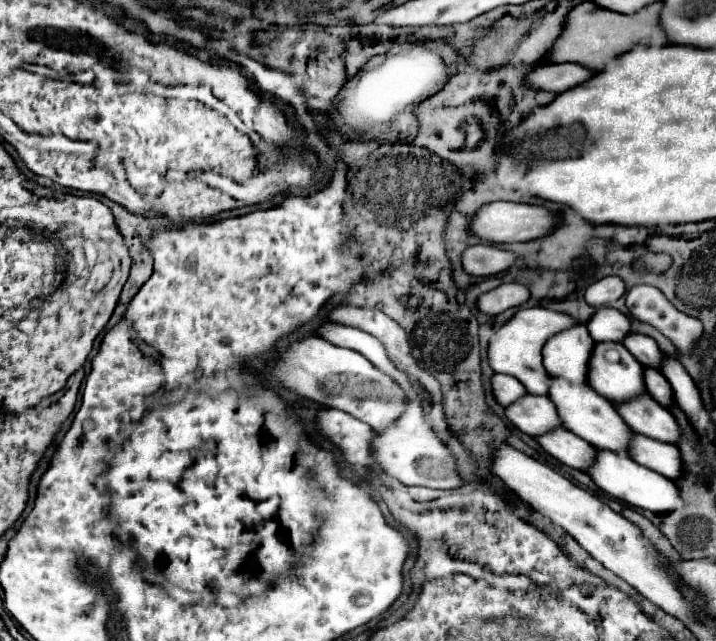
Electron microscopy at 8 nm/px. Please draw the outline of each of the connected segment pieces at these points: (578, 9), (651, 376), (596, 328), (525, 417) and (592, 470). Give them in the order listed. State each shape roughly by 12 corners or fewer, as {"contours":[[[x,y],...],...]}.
{"contours":[[[580,3],[548,63],[600,71],[634,45],[666,45],[660,3],[632,15]],[[644,369],[644,385],[662,407],[674,403],[662,371]],[[612,307],[586,321],[594,341],[620,343],[632,323]],[[524,395],[506,407],[516,429],[532,437],[562,425],[544,395]],[[596,449],[586,469],[610,497],[652,513],[680,503],[674,481],[626,453]]]}

